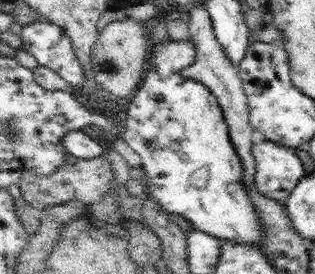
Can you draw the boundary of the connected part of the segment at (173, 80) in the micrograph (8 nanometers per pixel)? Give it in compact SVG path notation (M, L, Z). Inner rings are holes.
M168 39L167 42L162 44L151 42L150 55L147 59L148 65L143 76L143 82L137 89L137 92L129 98L128 108L125 108L123 112L125 130L122 138L141 158L140 171L144 172L147 176L147 193L149 193L149 197L156 203L160 203L160 207L164 208L171 215L183 215L187 220L191 221L193 227L200 231L204 231L204 233L209 233L221 241L222 239L227 239L228 241L235 241L236 243L257 245L263 252L266 252L265 243L263 242L263 237L265 237L265 225L252 203L249 191L245 188L243 182L244 169L242 169L240 157L236 155L236 149L233 148L229 127L224 119L222 108L218 106L216 97L206 88L206 85L184 75L186 69L194 64L195 55L194 43L192 43L190 39L182 42L174 42Z

